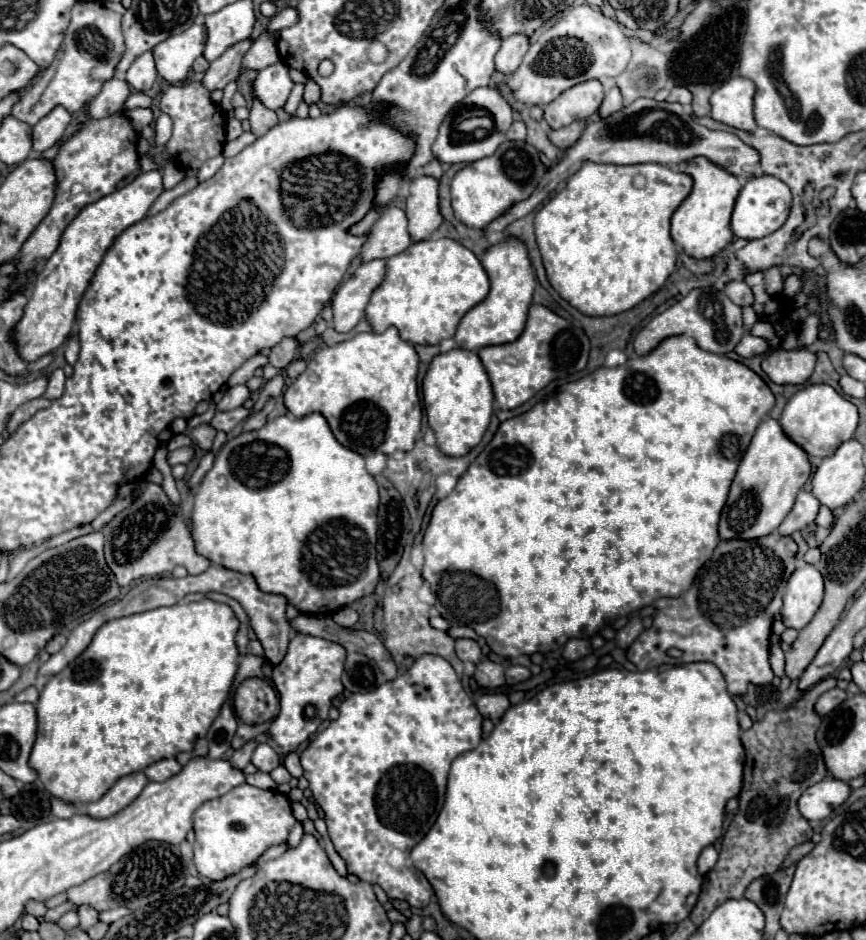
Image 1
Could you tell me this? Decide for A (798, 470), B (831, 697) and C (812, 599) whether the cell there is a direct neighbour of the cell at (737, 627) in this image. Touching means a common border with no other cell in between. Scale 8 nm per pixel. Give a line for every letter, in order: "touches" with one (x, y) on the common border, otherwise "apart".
A: touches (746, 539)
B: apart
C: touches (785, 588)

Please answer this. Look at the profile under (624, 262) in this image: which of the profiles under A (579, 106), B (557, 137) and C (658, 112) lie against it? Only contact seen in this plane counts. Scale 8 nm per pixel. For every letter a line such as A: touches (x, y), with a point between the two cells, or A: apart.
A: apart
B: apart
C: touches (619, 164)

